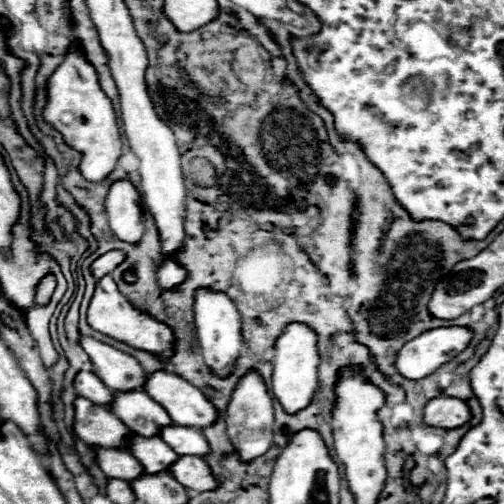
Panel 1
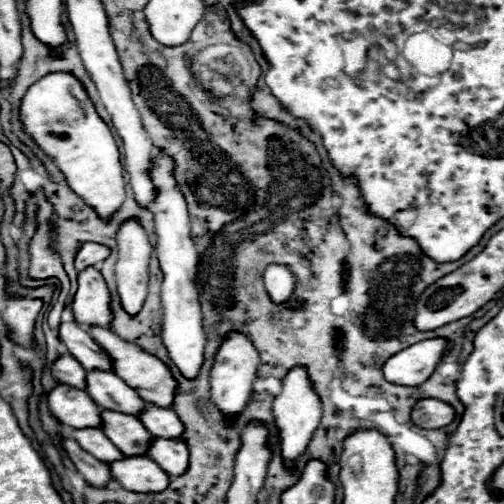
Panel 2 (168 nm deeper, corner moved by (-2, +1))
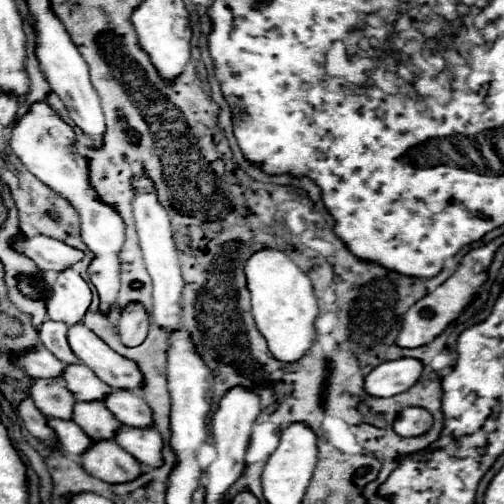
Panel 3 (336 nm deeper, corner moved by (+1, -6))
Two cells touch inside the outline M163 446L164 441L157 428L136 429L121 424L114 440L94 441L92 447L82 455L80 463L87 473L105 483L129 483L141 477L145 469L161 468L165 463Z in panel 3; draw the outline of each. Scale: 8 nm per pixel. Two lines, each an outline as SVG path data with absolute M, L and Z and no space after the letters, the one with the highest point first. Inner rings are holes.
M121 424L120 431L117 431L114 440L122 450L142 463L145 469L161 468L165 463L162 453L164 441L157 428L136 429Z
M115 440L94 441L81 458L81 467L105 483L129 483L143 475L145 467L122 450Z

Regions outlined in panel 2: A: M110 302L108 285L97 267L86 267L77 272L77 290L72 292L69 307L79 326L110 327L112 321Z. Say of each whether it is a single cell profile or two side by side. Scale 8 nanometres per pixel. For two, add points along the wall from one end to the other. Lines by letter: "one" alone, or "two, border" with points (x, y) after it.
A: one

